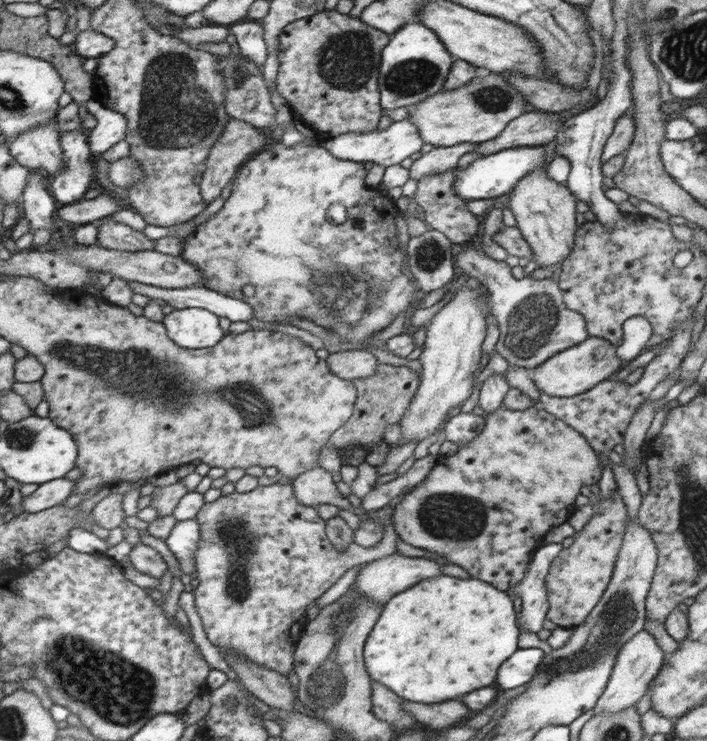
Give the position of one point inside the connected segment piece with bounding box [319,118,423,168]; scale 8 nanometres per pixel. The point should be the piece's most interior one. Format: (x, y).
(399, 142)

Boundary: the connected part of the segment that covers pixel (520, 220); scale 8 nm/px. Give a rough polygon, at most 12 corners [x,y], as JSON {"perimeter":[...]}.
{"perimeter":[[529,171],[507,208],[537,268],[575,244],[575,200],[565,184]]}

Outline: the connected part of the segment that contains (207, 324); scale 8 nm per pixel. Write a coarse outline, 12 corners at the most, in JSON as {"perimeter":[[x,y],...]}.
{"perimeter":[[203,308],[173,309],[161,322],[181,348],[224,338]]}

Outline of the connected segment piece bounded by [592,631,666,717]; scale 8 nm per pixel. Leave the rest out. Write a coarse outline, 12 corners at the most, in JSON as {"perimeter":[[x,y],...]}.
{"perimeter":[[646,631],[620,648],[592,708],[635,707],[666,651]]}

